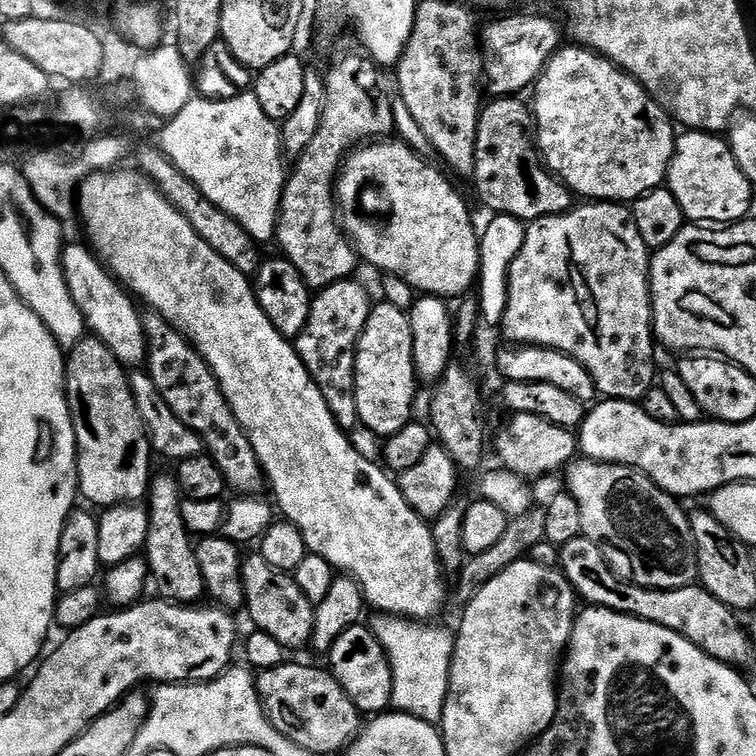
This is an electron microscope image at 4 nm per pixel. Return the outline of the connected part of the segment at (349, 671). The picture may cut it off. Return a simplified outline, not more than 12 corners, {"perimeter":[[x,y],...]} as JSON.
{"perimeter":[[371,627],[347,628],[326,660],[362,714],[392,703],[388,655]]}

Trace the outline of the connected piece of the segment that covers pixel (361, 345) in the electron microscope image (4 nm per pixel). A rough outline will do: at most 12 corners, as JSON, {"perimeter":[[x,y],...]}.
{"perimeter":[[377,303],[356,347],[354,409],[379,438],[413,423],[408,312]]}

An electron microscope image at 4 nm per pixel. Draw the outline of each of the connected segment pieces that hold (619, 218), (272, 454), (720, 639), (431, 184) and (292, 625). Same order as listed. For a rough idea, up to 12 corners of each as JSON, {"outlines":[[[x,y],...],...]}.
{"outlines":[[[623,203],[527,225],[509,345],[640,402],[650,249]],[[139,170],[80,184],[87,243],[183,332],[275,507],[365,605],[444,604],[429,521],[253,281]],[[583,534],[559,549],[577,597],[748,660],[737,613],[703,586],[643,588]],[[408,144],[345,159],[338,216],[361,261],[417,293],[470,293],[480,236]],[[243,561],[243,603],[285,650],[309,647],[316,610],[289,573]]]}

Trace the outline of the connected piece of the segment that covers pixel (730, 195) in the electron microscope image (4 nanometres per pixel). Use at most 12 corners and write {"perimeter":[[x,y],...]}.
{"perimeter":[[684,130],[666,186],[685,221],[729,226],[753,184],[727,139]]}

